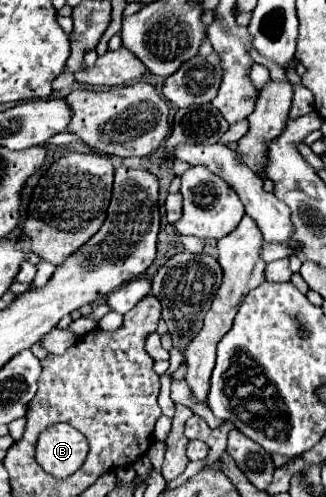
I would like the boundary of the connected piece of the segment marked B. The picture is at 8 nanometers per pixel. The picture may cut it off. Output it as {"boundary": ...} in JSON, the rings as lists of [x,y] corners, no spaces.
{"boundary":[[[65,423],[45,429],[37,441],[37,463],[55,479],[65,479],[75,473],[87,453],[89,445],[85,435]]]}

